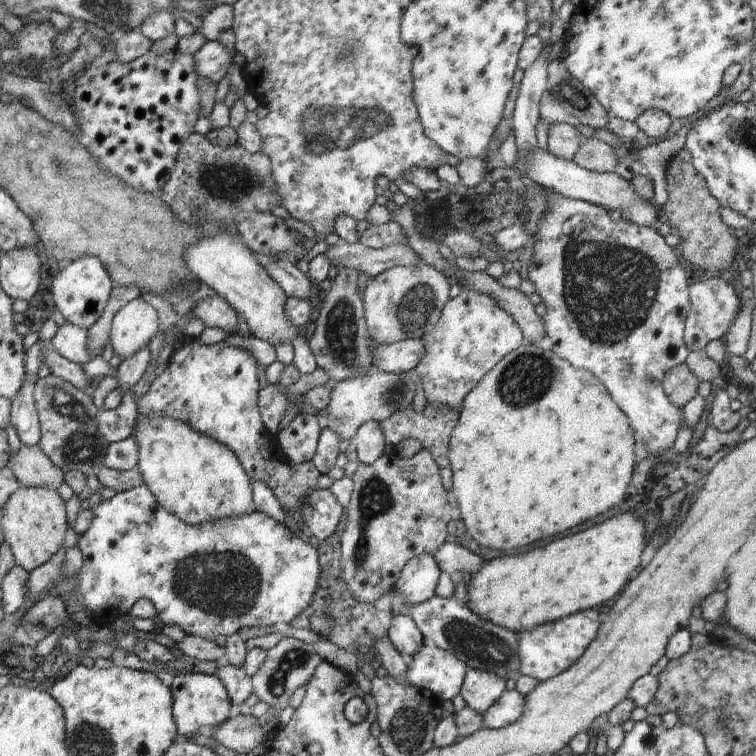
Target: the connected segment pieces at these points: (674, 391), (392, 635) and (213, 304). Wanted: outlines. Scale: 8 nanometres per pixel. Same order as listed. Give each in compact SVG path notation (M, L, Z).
M677 361L662 379L662 388L672 404L683 408L698 392L699 380L684 361Z
M395 608L393 612L394 617L386 637L409 660L424 646L426 641L407 612L401 611L400 608Z
M220 295L197 300L192 311L208 329L220 329L228 335L238 334L238 313Z

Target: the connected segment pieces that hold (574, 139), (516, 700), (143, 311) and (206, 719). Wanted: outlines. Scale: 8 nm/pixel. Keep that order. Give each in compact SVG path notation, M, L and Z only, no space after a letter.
M553 123L548 133L548 150L561 159L572 161L584 136L567 123Z
M516 689L506 690L482 715L488 728L503 729L514 724L525 711L525 696Z
M143 296L131 300L114 315L109 332L113 354L123 360L136 354L158 331L158 311Z
M180 673L168 679L167 684L172 693L172 714L179 738L186 740L198 733L208 733L210 729L234 717L235 712L226 687L215 674Z

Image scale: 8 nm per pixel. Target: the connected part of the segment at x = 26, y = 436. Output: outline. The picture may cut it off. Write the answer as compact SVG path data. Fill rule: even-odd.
M24 373L20 390L11 400L11 425L22 445L35 447L41 439L41 428L35 398L33 397L35 380Z

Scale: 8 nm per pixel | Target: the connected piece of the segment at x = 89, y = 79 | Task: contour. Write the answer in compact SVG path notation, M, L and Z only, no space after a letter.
M114 44L107 47L102 52L99 58L96 58L92 63L88 64L84 70L76 74L74 82L76 87L74 88L74 104L72 112L78 120L78 126L80 127L82 137L78 139L78 142L86 147L88 153L91 154L93 161L99 164L99 167L103 171L110 171L112 175L119 178L124 184L127 184L130 188L143 193L157 194L168 180L171 170L174 168L175 160L180 150L180 147L186 142L189 135L193 133L194 124L200 117L198 114L200 108L200 99L197 89L197 80L200 79L194 70L193 55L180 54L177 50L172 52L165 52L158 56L152 51L148 51L143 57L130 61L129 63L122 63L117 59L117 54L114 50Z

